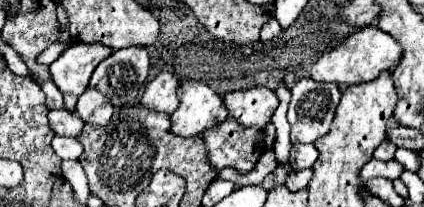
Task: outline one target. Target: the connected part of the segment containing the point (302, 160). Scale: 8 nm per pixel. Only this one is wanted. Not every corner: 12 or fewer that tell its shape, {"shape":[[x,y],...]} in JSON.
{"shape":[[292,145],[288,163],[292,169],[308,169],[318,159],[310,145]]}

